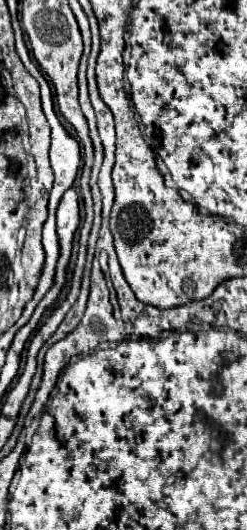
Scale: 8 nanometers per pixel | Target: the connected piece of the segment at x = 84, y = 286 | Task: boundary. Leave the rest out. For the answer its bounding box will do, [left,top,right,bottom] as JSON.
[35,237,95,373]

